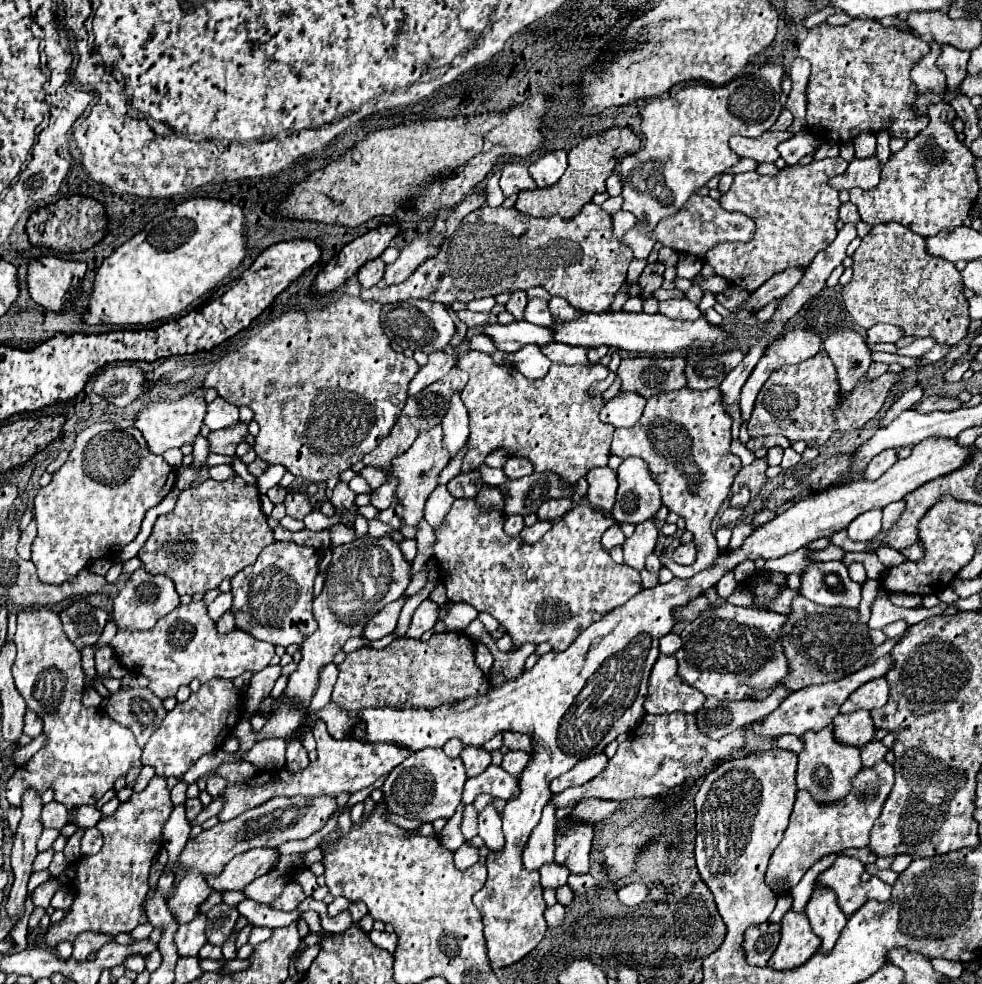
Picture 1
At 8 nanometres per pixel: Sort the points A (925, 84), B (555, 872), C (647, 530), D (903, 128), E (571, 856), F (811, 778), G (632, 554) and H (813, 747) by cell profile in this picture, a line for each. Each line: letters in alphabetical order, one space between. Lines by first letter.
A
B
C G
D
E
F H

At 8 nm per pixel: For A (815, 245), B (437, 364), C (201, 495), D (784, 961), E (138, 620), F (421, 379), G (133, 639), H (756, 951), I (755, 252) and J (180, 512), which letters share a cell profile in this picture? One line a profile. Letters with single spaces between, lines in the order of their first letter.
A I
B F
C J
D
E
G
H

